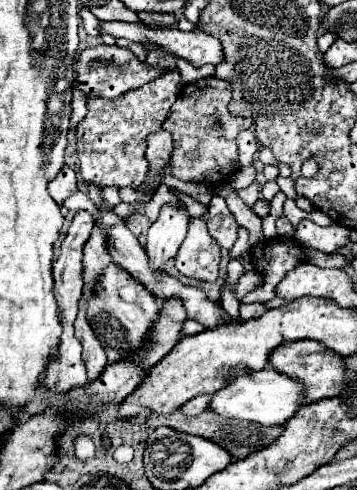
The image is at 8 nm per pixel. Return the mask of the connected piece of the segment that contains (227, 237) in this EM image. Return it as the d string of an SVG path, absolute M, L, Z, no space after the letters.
M218 195L212 197L212 201L208 205L206 221L208 221L210 235L224 249L230 249L236 243L236 239L238 239L238 223L230 215L230 211L228 211L228 207L226 207L226 203L224 203L222 197L218 197Z

